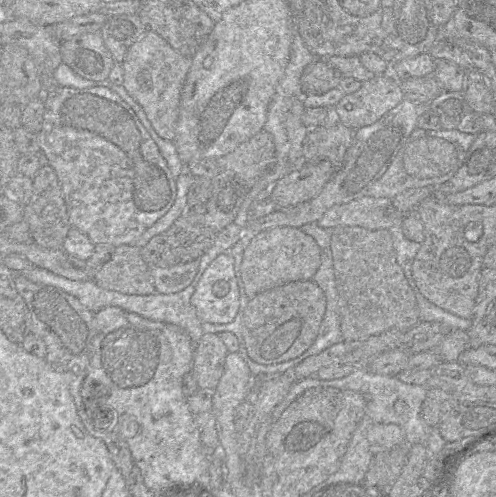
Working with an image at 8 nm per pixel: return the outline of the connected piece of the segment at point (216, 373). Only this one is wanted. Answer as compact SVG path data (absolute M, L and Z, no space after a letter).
M204 333L196 344L192 372L198 387L214 390L224 372L229 353L218 334Z

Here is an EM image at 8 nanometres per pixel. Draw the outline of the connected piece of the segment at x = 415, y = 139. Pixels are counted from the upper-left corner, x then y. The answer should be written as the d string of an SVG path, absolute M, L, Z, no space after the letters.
M416 127L392 163L366 192L366 197L393 199L412 188L438 187L450 180L460 169L476 135L453 130L425 130Z

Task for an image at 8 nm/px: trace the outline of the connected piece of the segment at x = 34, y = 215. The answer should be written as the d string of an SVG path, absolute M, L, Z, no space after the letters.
M49 165L40 167L33 177L33 193L24 206L24 221L30 228L31 242L49 249L62 248L71 225L58 176Z

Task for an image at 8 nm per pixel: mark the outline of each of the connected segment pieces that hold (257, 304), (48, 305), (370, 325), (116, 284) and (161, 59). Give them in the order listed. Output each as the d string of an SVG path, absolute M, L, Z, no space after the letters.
M312 280L294 281L259 293L243 314L242 332L249 357L258 364L277 365L301 356L315 342L326 311L326 297Z
M11 274L11 280L30 312L30 332L40 338L46 345L46 362L57 372L74 373L75 379L71 382L69 390L80 420L89 434L105 443L116 469L127 480L134 467L134 460L127 443L113 431L99 430L94 427L91 422L92 419L95 423L101 425L98 421L101 417L100 412L104 410L101 408L89 410L90 401L92 403L99 401L97 399L87 399L85 402L81 395L82 385L87 376L88 365L92 356L95 313L83 306L76 297L57 287L32 282L22 274Z
M338 226L329 228L332 230L331 234L331 252L333 258L333 267L335 273L336 288L338 293L338 314L340 329L343 340L345 341L359 341L367 339L371 336L381 334L385 331L397 329L400 331L407 331L416 326L419 322L419 308L413 289L410 287L402 268L399 266L395 256L393 239L388 229L368 230L358 226Z
M120 245L109 261L94 274L95 283L107 290L128 295L156 293L150 266L142 259L141 248Z
M147 30L128 50L121 63L123 86L143 108L157 134L174 141L179 115L180 96L191 67L191 58L178 53L156 32Z

